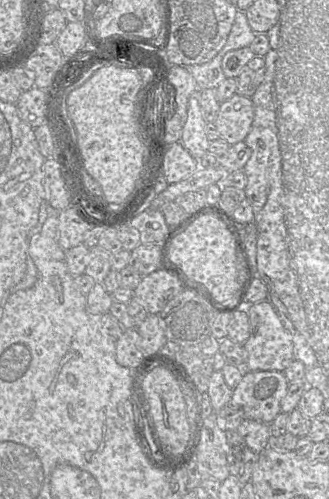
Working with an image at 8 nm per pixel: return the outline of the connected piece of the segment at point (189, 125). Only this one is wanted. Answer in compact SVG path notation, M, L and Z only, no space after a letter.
M200 90L194 91L189 98L187 120L183 127L181 142L196 159L202 158L209 152L206 122L200 105Z

